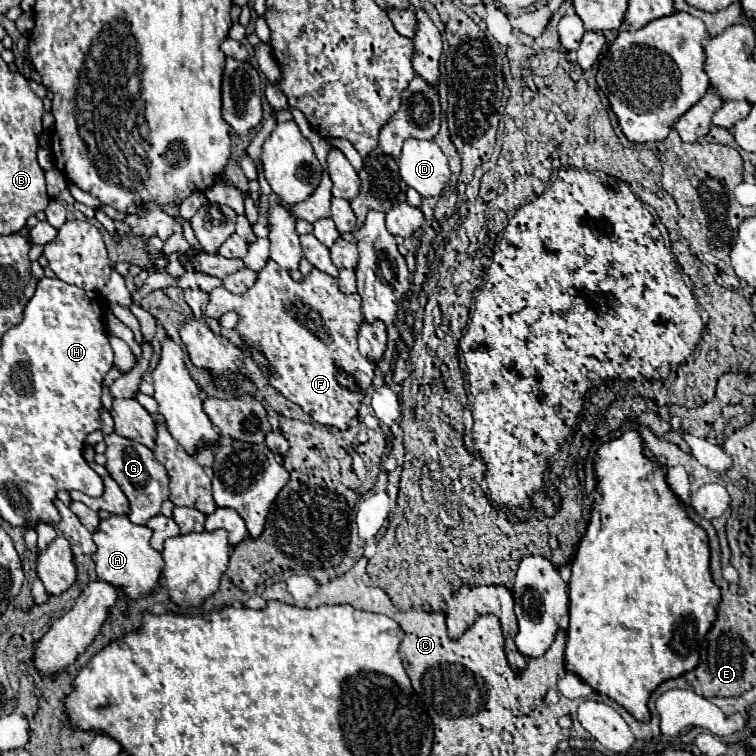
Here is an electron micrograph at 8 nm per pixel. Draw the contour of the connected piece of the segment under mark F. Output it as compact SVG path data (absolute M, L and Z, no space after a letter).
M267 260L267 266L257 274L257 282L243 296L235 296L225 288L209 292L205 316L221 316L229 310L241 316L235 332L255 350L261 350L275 366L277 376L265 372L271 386L293 404L299 404L315 422L347 430L365 392L371 388L375 370L357 350L357 334L363 322L361 296L343 294L337 278L317 268L303 282L295 282L285 268Z

